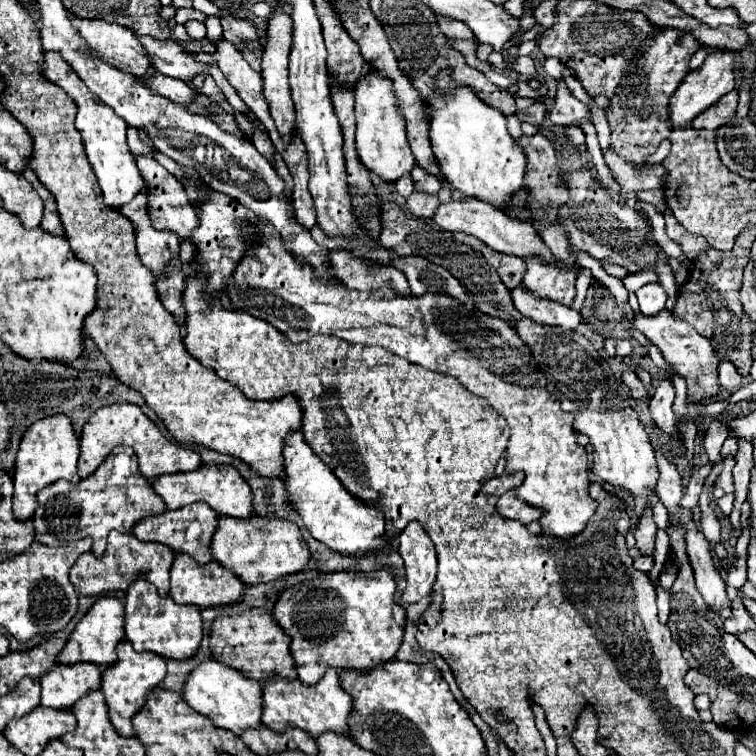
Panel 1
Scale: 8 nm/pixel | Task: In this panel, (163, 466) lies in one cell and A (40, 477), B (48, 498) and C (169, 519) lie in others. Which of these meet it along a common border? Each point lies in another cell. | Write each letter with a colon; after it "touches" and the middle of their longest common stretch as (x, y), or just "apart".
A: touches (78, 457)
B: touches (102, 462)
C: apart

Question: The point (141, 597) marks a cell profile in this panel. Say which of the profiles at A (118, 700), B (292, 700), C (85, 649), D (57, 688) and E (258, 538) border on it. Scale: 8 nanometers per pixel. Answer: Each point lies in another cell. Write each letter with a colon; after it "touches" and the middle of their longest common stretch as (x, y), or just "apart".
A: touches (144, 650)
B: apart
C: touches (123, 620)
D: apart
E: apart

